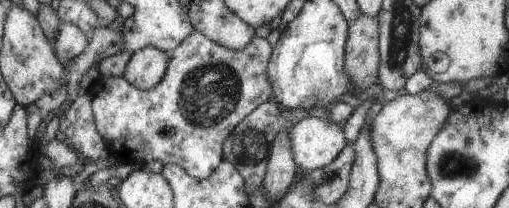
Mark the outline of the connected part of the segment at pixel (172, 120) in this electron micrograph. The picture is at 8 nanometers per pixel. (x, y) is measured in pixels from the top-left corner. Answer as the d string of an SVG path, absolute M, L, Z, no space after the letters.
M196 29L169 54L162 82L152 90L138 90L124 75L100 76L90 86L90 102L100 136L110 146L110 154L121 162L158 160L163 165L177 164L194 178L204 180L224 160L226 138L257 106L273 96L268 80L268 61L273 48L267 39L254 37L241 50L229 49L212 42Z

